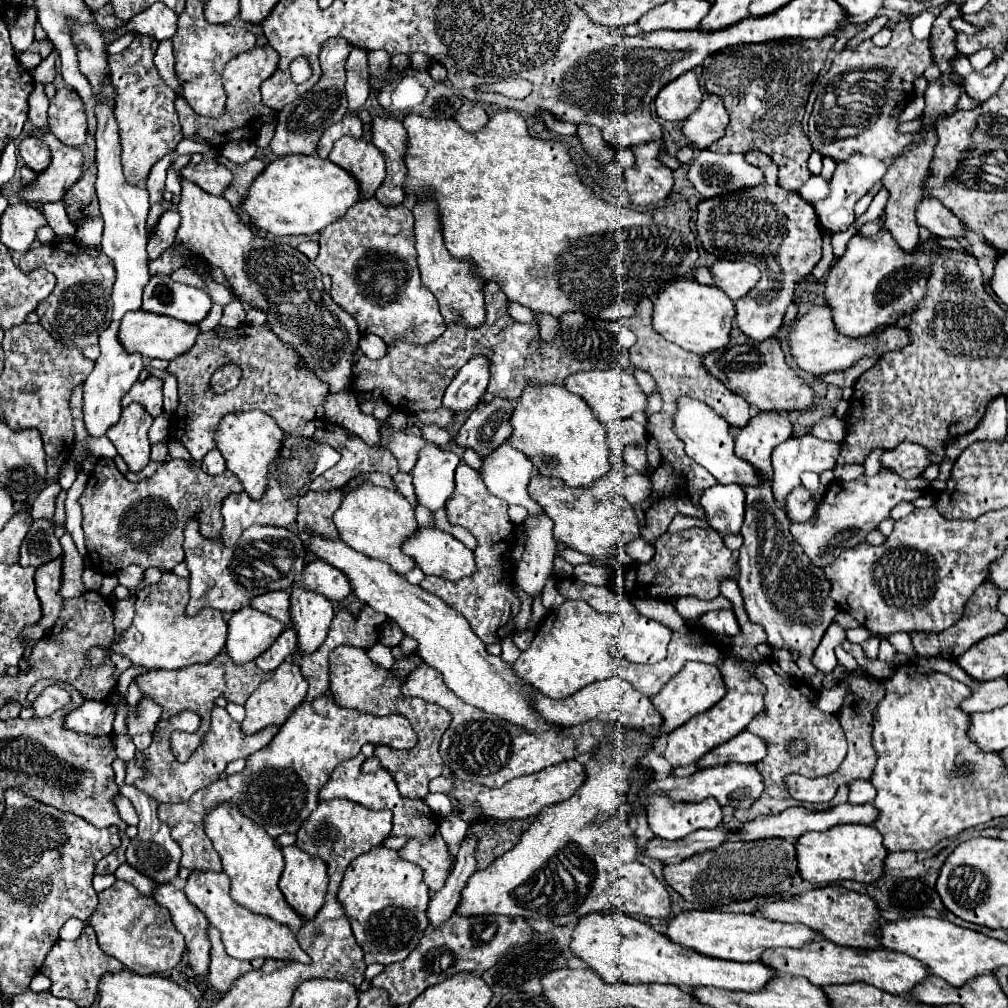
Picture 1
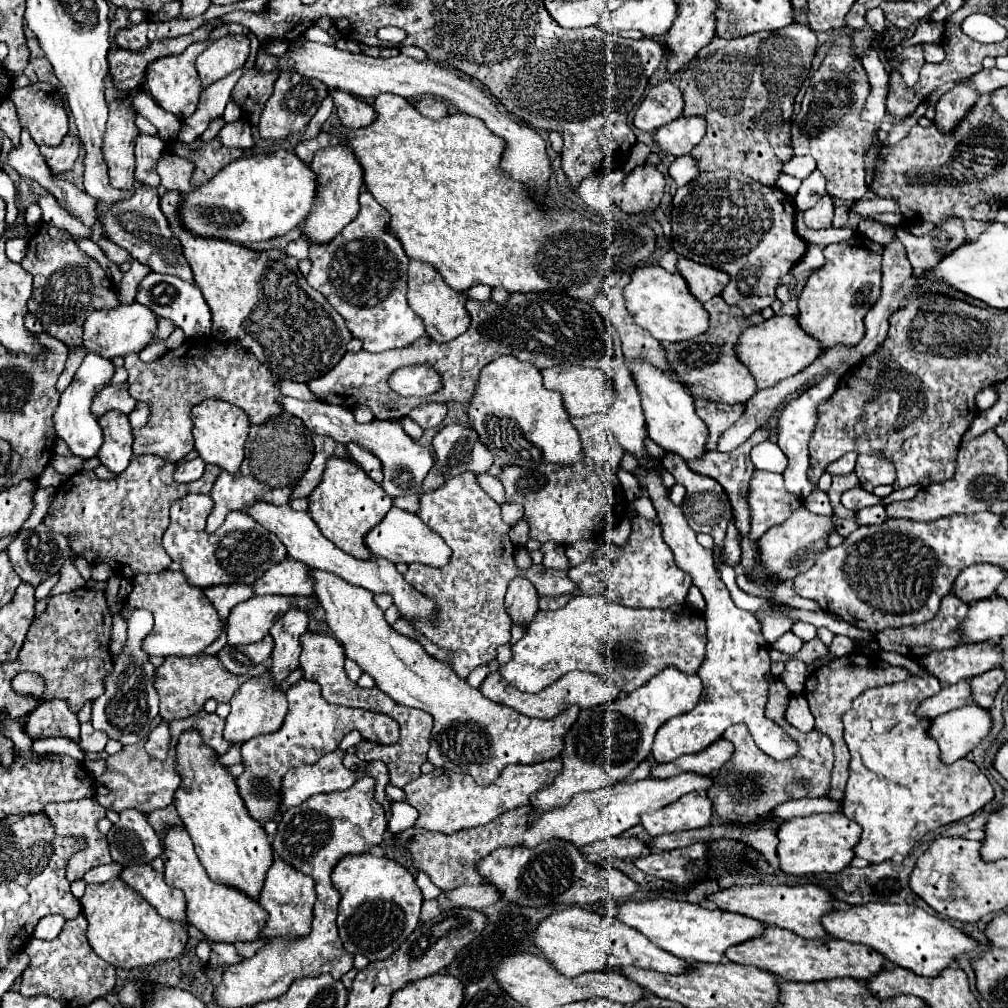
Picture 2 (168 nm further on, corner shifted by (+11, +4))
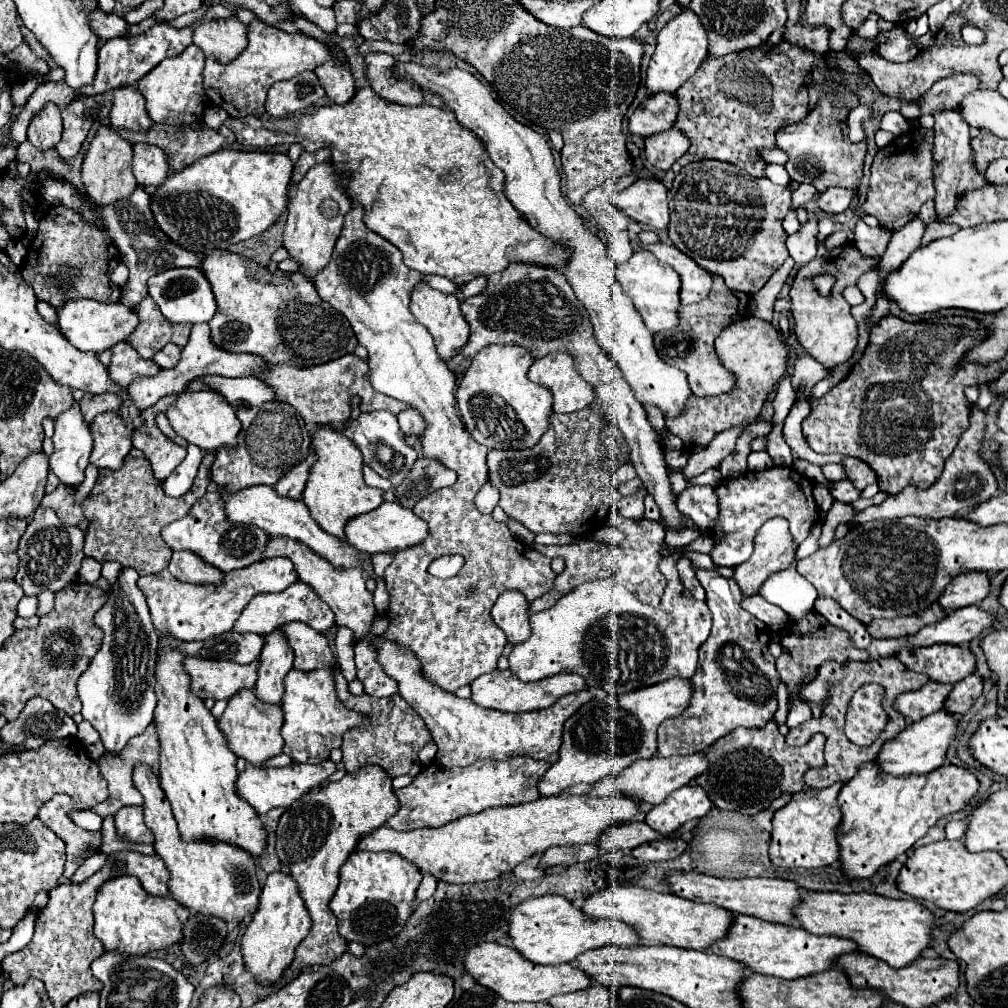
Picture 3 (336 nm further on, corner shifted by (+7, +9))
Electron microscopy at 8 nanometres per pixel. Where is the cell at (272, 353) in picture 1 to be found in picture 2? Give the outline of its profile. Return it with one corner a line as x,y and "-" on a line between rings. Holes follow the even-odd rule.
199,337
183,343
175,351
167,351
153,363
143,363
137,353
127,353
123,361
123,367
129,373
129,395
137,401
147,403
151,409
147,425
133,429
133,455
151,453
171,463
179,463
187,453
193,451
193,425
189,411
203,399
223,399
241,407
253,425
261,425
271,415
283,413
283,409
275,401
281,395
279,387
275,385
277,377
251,353
233,347
231,343

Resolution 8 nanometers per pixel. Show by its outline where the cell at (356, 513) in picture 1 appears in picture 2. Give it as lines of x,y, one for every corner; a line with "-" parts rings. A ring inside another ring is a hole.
331,457
327,461
321,483
313,489
313,493
307,499
307,511
311,519
317,523
317,527
329,541
333,541
339,549
353,557
373,559
373,555
365,547
365,535
393,507
393,499
357,463
343,457

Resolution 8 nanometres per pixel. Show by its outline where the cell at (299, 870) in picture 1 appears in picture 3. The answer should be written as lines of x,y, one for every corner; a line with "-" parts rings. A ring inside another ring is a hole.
285,872
269,874
261,892
259,910
253,914
253,920
247,926
241,940
241,952
247,970
255,976
255,980
259,980
265,986
277,982
283,976
285,968
293,962
295,948
309,934
309,930
311,930
311,916
299,894
297,882

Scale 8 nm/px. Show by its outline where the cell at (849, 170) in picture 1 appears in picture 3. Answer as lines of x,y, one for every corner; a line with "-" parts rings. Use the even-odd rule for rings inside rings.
813,214
797,234
787,238
789,254
799,266
805,266
817,254
817,224
819,224
819,218
817,214

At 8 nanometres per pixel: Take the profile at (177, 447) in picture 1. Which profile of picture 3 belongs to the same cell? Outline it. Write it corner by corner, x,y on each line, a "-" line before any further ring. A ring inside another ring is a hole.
159,413
156,416
156,422
159,429
171,440
175,443
179,444
180,446
187,447
188,442
181,438
180,436
176,435
174,430
169,424
169,421
164,413

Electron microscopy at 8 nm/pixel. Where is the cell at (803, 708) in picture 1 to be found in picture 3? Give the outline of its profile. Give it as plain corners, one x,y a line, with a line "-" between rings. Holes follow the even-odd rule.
771,718
763,730
735,728
709,748
709,772
697,776
697,784
705,788
717,808
755,816
757,812
769,808
777,796
805,790
803,774
809,768
825,766
825,742
827,738
821,734
821,740
811,740
805,746
787,746
775,718
-
769,758
775,762
769,762

